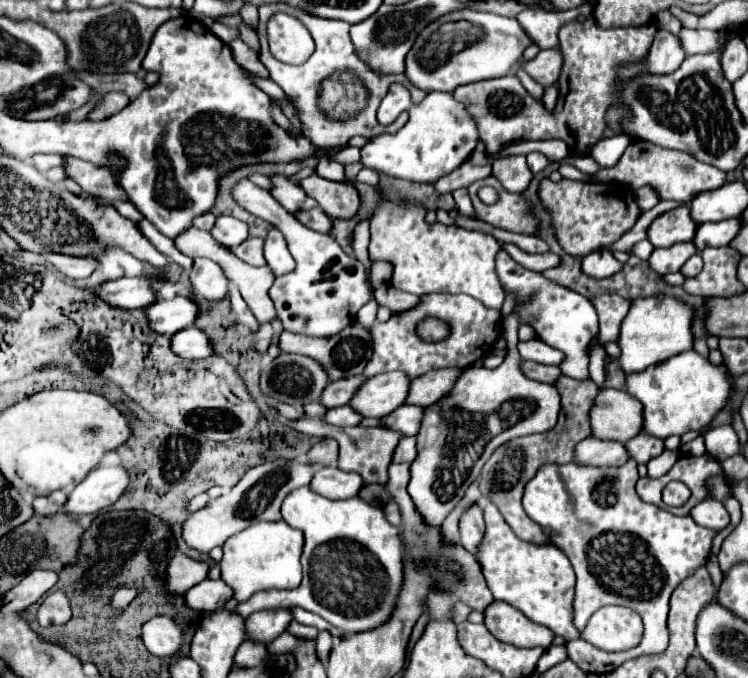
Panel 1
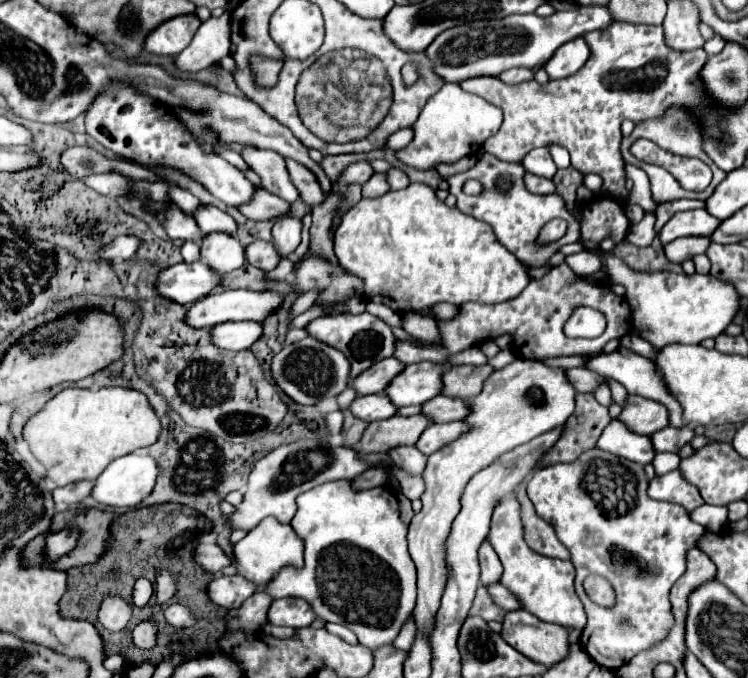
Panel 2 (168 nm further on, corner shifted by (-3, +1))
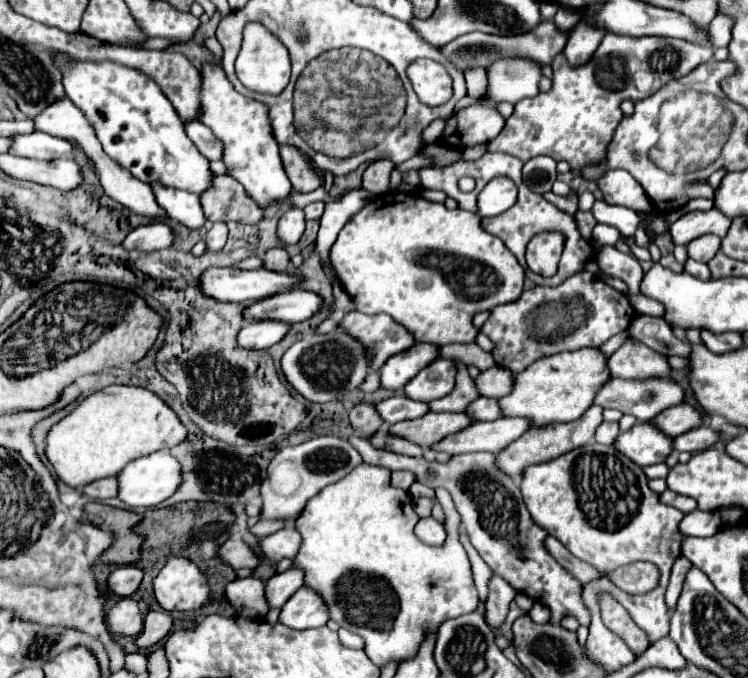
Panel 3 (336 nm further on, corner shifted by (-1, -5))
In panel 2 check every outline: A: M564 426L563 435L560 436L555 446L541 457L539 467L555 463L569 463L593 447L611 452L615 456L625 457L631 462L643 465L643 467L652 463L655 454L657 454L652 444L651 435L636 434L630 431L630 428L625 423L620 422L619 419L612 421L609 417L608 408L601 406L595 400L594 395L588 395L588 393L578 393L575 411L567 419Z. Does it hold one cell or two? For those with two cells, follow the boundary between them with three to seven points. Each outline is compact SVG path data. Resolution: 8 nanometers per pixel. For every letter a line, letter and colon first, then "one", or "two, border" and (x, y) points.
A: two, border (611, 420), (602, 429), (596, 441), (596, 446)

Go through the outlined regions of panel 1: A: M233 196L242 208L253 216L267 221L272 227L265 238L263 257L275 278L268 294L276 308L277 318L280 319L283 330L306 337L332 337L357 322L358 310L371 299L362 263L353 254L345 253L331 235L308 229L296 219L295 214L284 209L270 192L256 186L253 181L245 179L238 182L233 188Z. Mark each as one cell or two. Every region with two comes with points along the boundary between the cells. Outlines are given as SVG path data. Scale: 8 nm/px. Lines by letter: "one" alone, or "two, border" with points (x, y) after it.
A: two, border (272, 227), (275, 227), (283, 236), (289, 253), (295, 260), (292, 270), (275, 278)

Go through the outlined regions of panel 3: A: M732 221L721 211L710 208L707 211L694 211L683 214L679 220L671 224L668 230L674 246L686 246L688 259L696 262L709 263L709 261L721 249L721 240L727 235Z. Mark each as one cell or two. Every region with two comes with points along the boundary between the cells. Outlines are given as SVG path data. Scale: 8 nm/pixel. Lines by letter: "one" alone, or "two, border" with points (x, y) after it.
A: two, border (722, 238), (715, 233), (705, 233), (692, 239), (685, 245)

